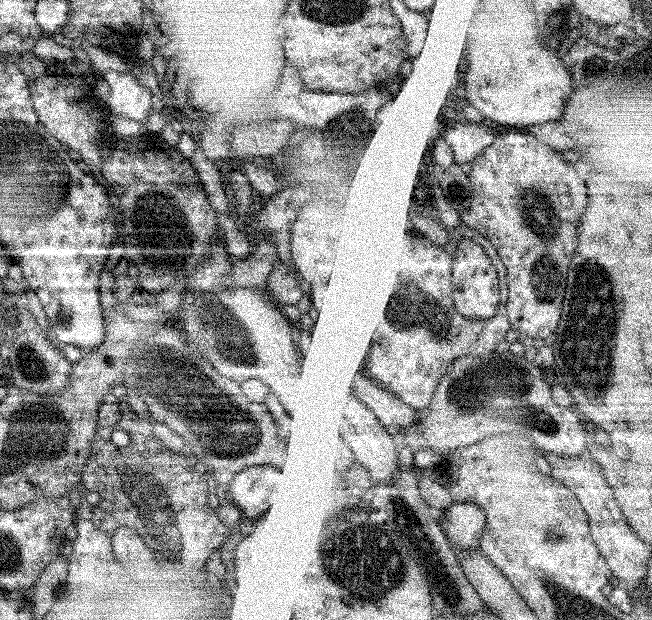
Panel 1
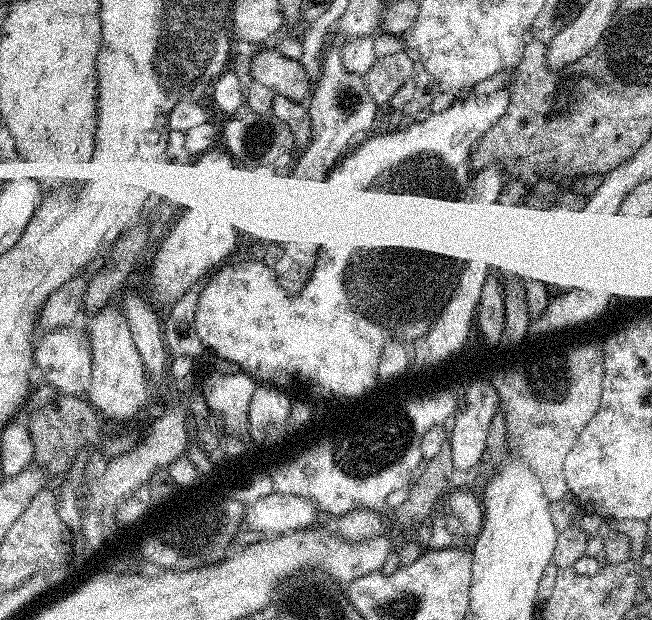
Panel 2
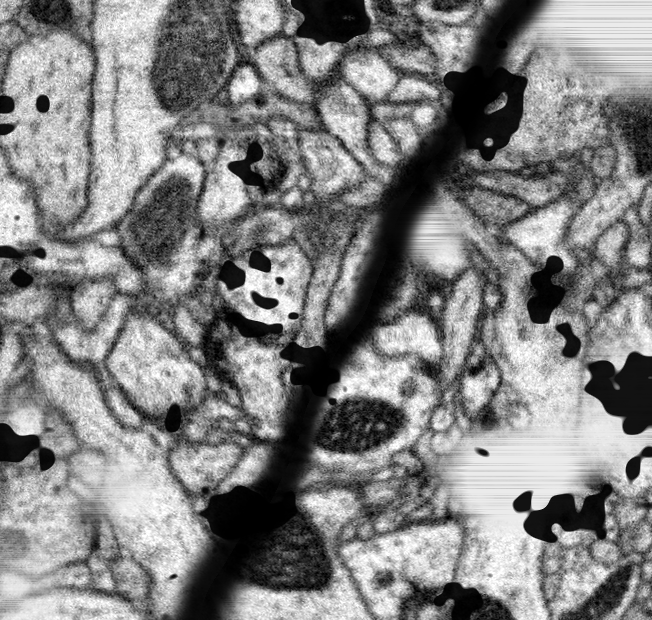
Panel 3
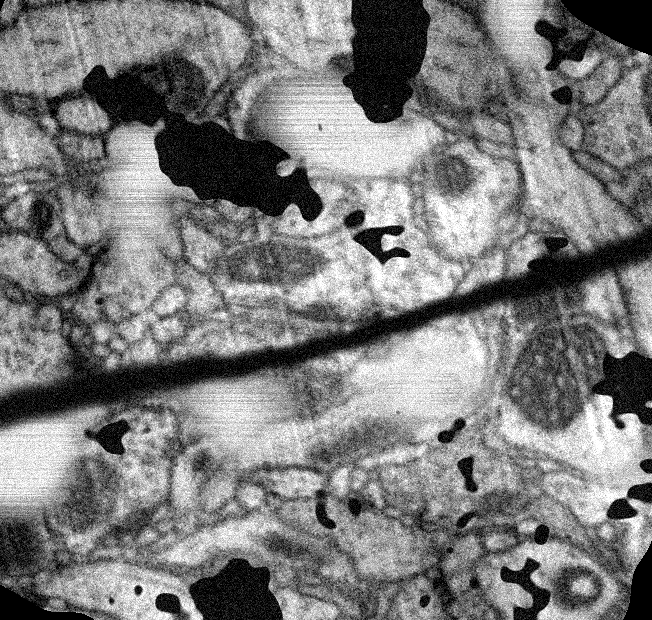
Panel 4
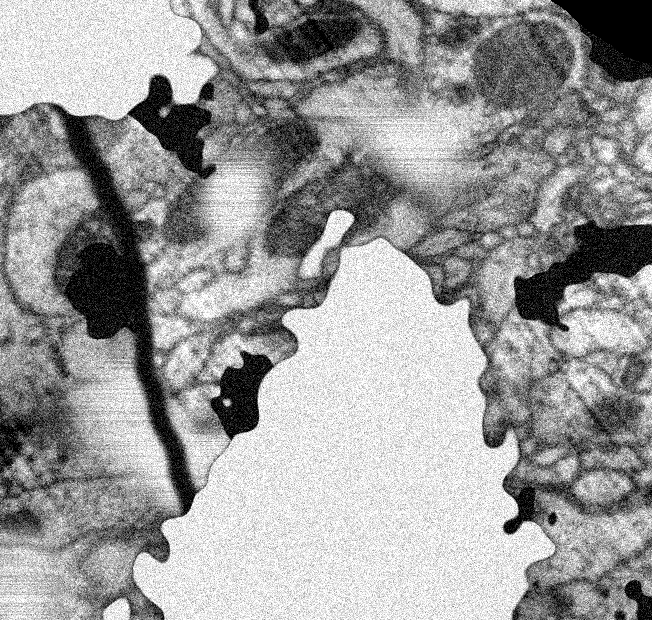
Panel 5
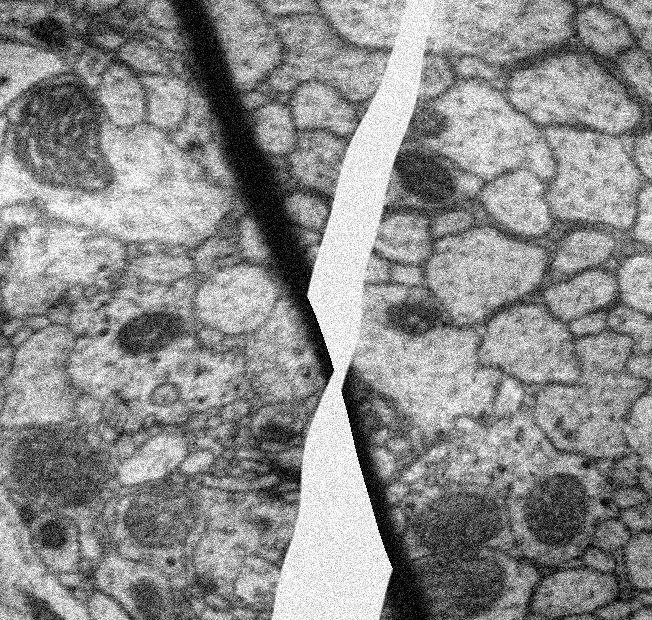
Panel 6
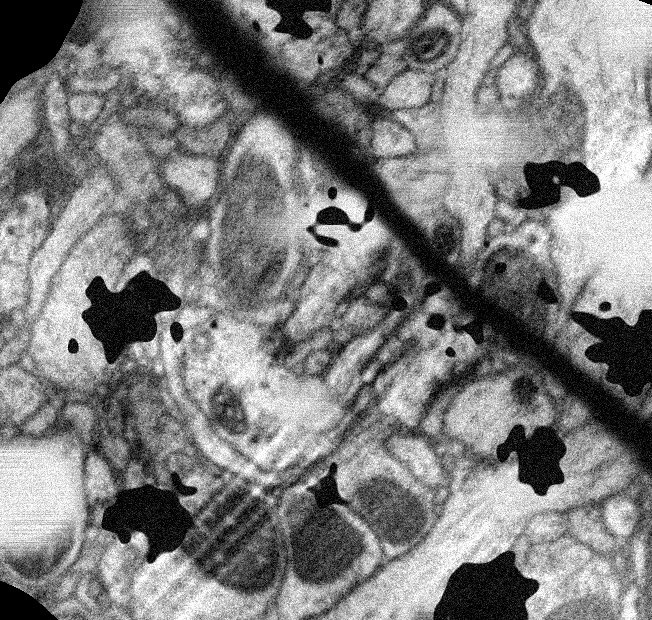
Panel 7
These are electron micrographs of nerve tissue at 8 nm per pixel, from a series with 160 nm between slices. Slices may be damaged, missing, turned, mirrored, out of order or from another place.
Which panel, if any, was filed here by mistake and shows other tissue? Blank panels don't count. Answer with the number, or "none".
6

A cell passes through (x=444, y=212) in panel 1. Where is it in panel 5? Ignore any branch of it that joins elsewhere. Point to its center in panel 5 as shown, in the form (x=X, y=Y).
(x=519, y=352)

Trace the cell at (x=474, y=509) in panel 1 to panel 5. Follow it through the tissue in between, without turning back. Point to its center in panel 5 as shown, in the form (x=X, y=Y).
(x=109, y=346)

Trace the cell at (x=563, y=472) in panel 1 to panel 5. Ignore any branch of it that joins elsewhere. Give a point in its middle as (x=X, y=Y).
(x=48, y=519)

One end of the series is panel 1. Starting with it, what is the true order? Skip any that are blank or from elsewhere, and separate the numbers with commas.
1, 5, 4, 7, 3, 2

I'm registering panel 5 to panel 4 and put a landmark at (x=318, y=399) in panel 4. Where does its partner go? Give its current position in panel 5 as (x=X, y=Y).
(x=296, y=201)

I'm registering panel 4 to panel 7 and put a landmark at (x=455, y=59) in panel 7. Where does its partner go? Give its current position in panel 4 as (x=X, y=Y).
(x=63, y=187)

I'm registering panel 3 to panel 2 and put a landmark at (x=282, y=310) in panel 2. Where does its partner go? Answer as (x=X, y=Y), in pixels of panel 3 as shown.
(x=311, y=279)

